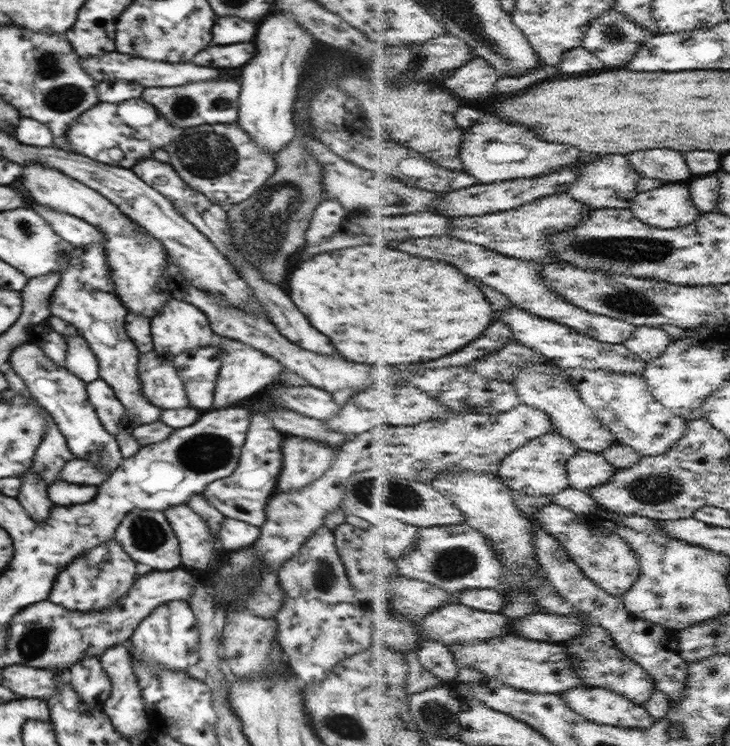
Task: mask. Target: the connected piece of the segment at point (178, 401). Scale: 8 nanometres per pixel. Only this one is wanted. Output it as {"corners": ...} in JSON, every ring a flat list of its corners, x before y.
{"corners":[[156,351,139,353,138,376,142,382,142,395,162,410,189,406,184,382,178,376,172,360]]}

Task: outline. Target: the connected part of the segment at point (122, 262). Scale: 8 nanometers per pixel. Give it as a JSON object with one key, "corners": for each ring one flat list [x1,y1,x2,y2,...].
{"corners":[[109,235,104,252,110,266,114,290,125,304,128,313,142,314,150,320,154,318,172,297,167,289,168,282,164,278,167,253,162,243,151,235]]}

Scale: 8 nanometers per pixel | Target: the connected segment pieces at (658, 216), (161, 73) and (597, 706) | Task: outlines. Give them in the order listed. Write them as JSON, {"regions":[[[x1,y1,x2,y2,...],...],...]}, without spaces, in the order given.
{"regions":[[[682,182,642,192,631,209,654,228,685,227,696,223,703,215,694,202,692,189]],[[110,52,110,56,90,56,82,58,82,68,96,80,126,80,126,82,136,82,142,86,182,86,190,82,204,82,204,80,230,80,228,74,220,74,216,68,202,68,196,64,164,64,164,62,154,62,154,60,142,60,142,58,132,58,126,54]],[[588,686,562,692,562,695,576,712,600,724,647,730,657,723,646,706,636,704,614,689]]]}

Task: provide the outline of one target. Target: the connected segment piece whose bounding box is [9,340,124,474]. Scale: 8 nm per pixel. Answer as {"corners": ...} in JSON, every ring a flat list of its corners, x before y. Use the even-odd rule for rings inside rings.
{"corners":[[33,341,19,344,10,355,9,364,24,381,31,397,53,418,58,430,66,438,74,458,95,464,102,472,113,473,123,461,117,440,102,426,94,407,89,403,87,383,64,366,57,366]]}

